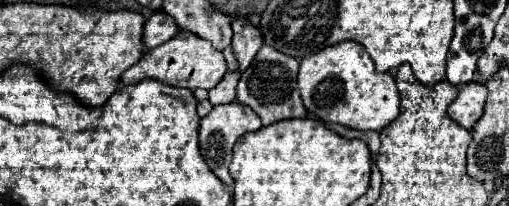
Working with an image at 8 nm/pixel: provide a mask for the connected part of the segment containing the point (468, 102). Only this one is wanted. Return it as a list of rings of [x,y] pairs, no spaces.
[[[470,82],[462,86],[458,92],[458,98],[448,106],[448,116],[454,122],[458,122],[462,128],[472,130],[484,112],[486,96],[488,96],[488,90],[484,84]]]

